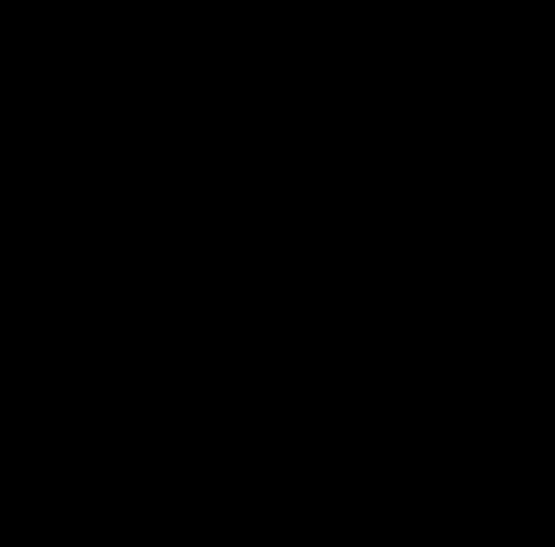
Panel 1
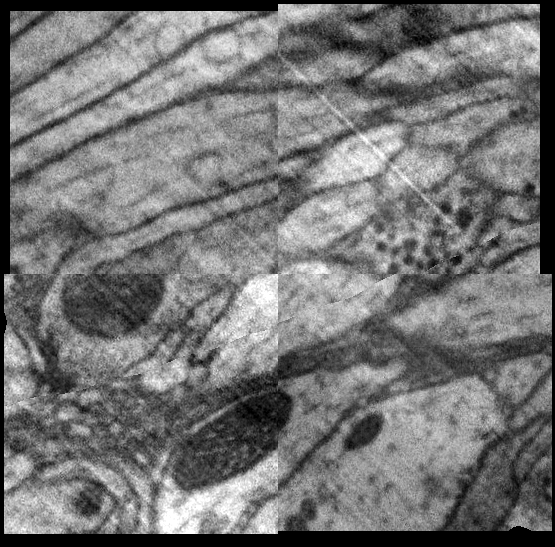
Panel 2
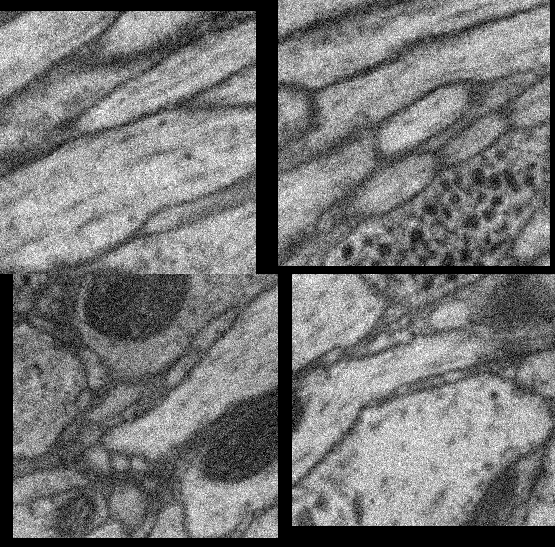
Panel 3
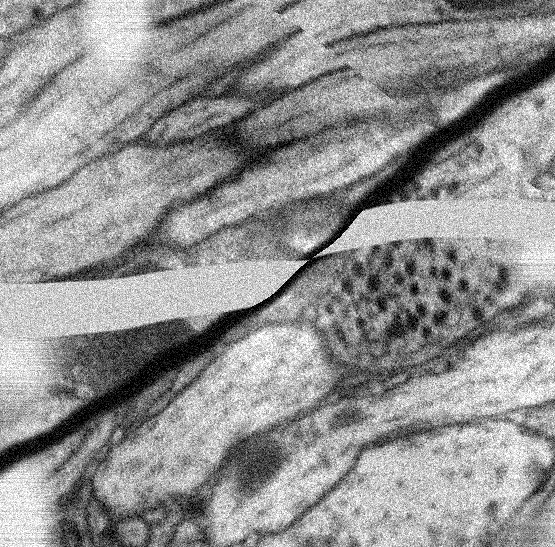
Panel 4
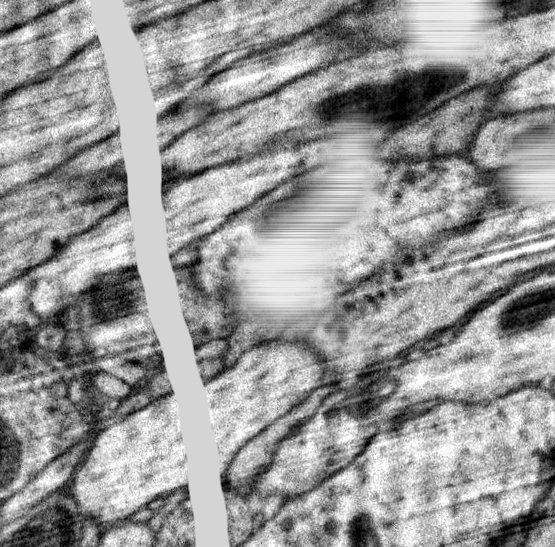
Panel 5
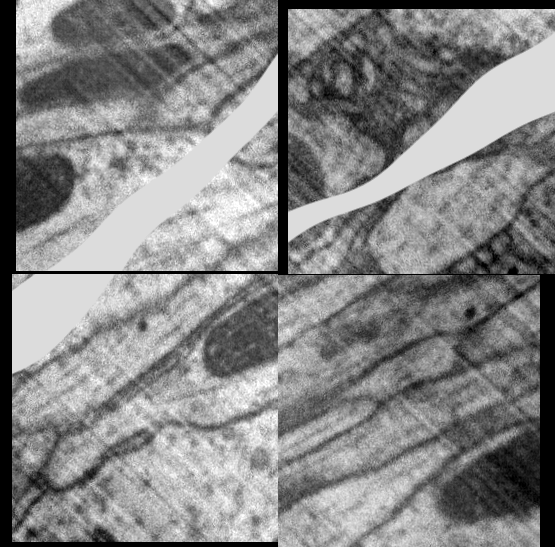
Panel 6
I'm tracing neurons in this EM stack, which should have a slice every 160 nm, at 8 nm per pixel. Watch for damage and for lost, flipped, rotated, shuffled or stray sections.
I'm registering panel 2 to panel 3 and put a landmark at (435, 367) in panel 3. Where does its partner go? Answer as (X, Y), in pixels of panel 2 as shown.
(428, 368)

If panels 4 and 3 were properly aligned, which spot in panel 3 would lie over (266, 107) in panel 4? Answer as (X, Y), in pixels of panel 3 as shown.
(226, 108)

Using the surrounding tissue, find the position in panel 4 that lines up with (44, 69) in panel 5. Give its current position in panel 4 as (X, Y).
(68, 69)

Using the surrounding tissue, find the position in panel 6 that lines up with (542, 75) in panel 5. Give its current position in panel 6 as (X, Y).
(256, 61)

